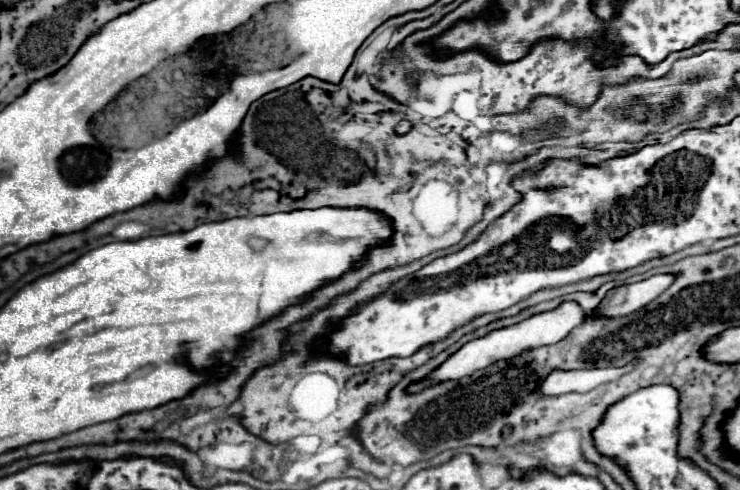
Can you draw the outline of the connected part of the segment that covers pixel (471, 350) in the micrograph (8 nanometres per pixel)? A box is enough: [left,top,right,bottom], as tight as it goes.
[408,301,586,393]

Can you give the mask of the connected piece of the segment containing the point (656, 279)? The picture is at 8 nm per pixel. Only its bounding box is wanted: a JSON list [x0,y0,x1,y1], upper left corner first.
[596,275,674,317]

